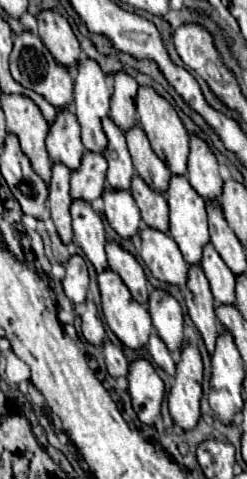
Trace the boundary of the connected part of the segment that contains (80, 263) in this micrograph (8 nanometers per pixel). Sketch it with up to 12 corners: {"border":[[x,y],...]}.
{"border":[[85,260],[65,264],[63,290],[77,306],[87,300],[89,274]]}

